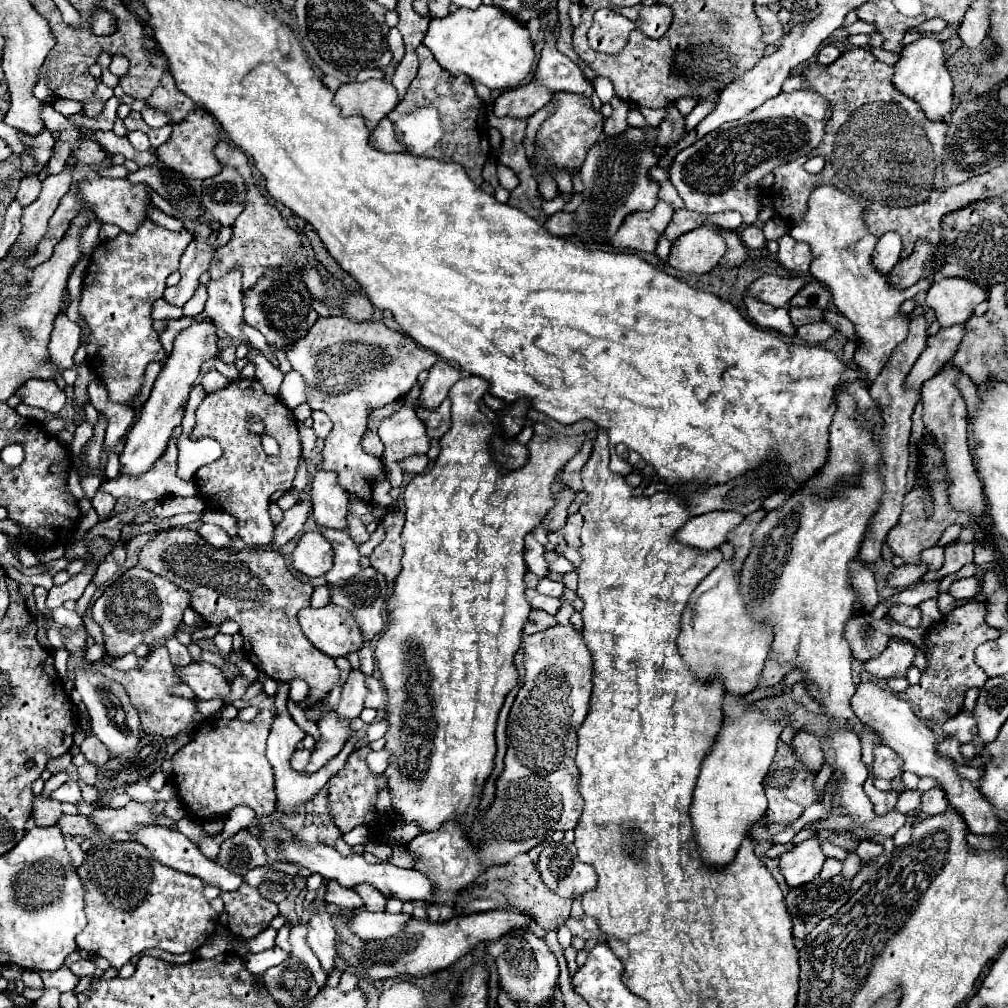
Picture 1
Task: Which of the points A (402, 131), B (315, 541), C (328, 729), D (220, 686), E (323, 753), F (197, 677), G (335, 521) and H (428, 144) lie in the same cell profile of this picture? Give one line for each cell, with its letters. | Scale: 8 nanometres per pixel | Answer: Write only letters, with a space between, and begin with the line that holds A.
A H
B
C E
D F
G

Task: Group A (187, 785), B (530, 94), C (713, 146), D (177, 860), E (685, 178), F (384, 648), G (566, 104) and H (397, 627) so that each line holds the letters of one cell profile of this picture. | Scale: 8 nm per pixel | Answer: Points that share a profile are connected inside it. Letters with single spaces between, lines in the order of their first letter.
A
B
C E
D
F H
G

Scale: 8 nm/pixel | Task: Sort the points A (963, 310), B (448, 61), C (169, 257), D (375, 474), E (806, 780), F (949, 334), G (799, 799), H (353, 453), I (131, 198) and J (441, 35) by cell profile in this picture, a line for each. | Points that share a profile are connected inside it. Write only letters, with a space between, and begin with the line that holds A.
A
B J
C
D H
E G
F
I

